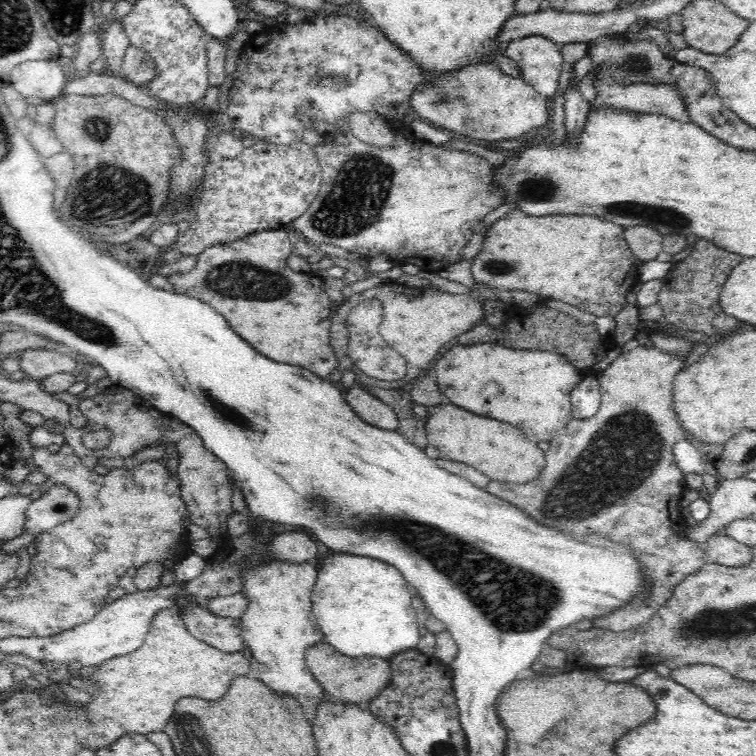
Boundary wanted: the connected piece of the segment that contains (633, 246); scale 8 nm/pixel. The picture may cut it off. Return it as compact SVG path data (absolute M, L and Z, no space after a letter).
M651 226L626 228L624 236L630 250L641 260L654 260L663 252L663 234Z

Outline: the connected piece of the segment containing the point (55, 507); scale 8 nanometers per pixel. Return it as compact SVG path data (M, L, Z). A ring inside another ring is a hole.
M49 484L43 489L43 495L29 504L25 530L37 536L72 520L78 509L79 498L73 490L61 484Z

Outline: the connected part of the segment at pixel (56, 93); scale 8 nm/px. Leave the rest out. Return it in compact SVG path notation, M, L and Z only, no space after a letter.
M31 60L12 69L10 80L12 88L23 97L39 97L52 102L60 97L67 83L64 70L57 60Z

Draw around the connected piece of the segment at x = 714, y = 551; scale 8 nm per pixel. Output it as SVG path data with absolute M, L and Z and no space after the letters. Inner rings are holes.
M724 532L714 534L707 542L708 562L720 563L729 567L742 567L752 562L753 555L750 547L730 538Z

